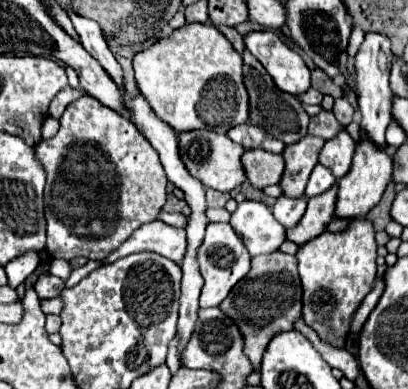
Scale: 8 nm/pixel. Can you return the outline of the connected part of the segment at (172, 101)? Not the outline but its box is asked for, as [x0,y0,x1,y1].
[133,24,249,134]

